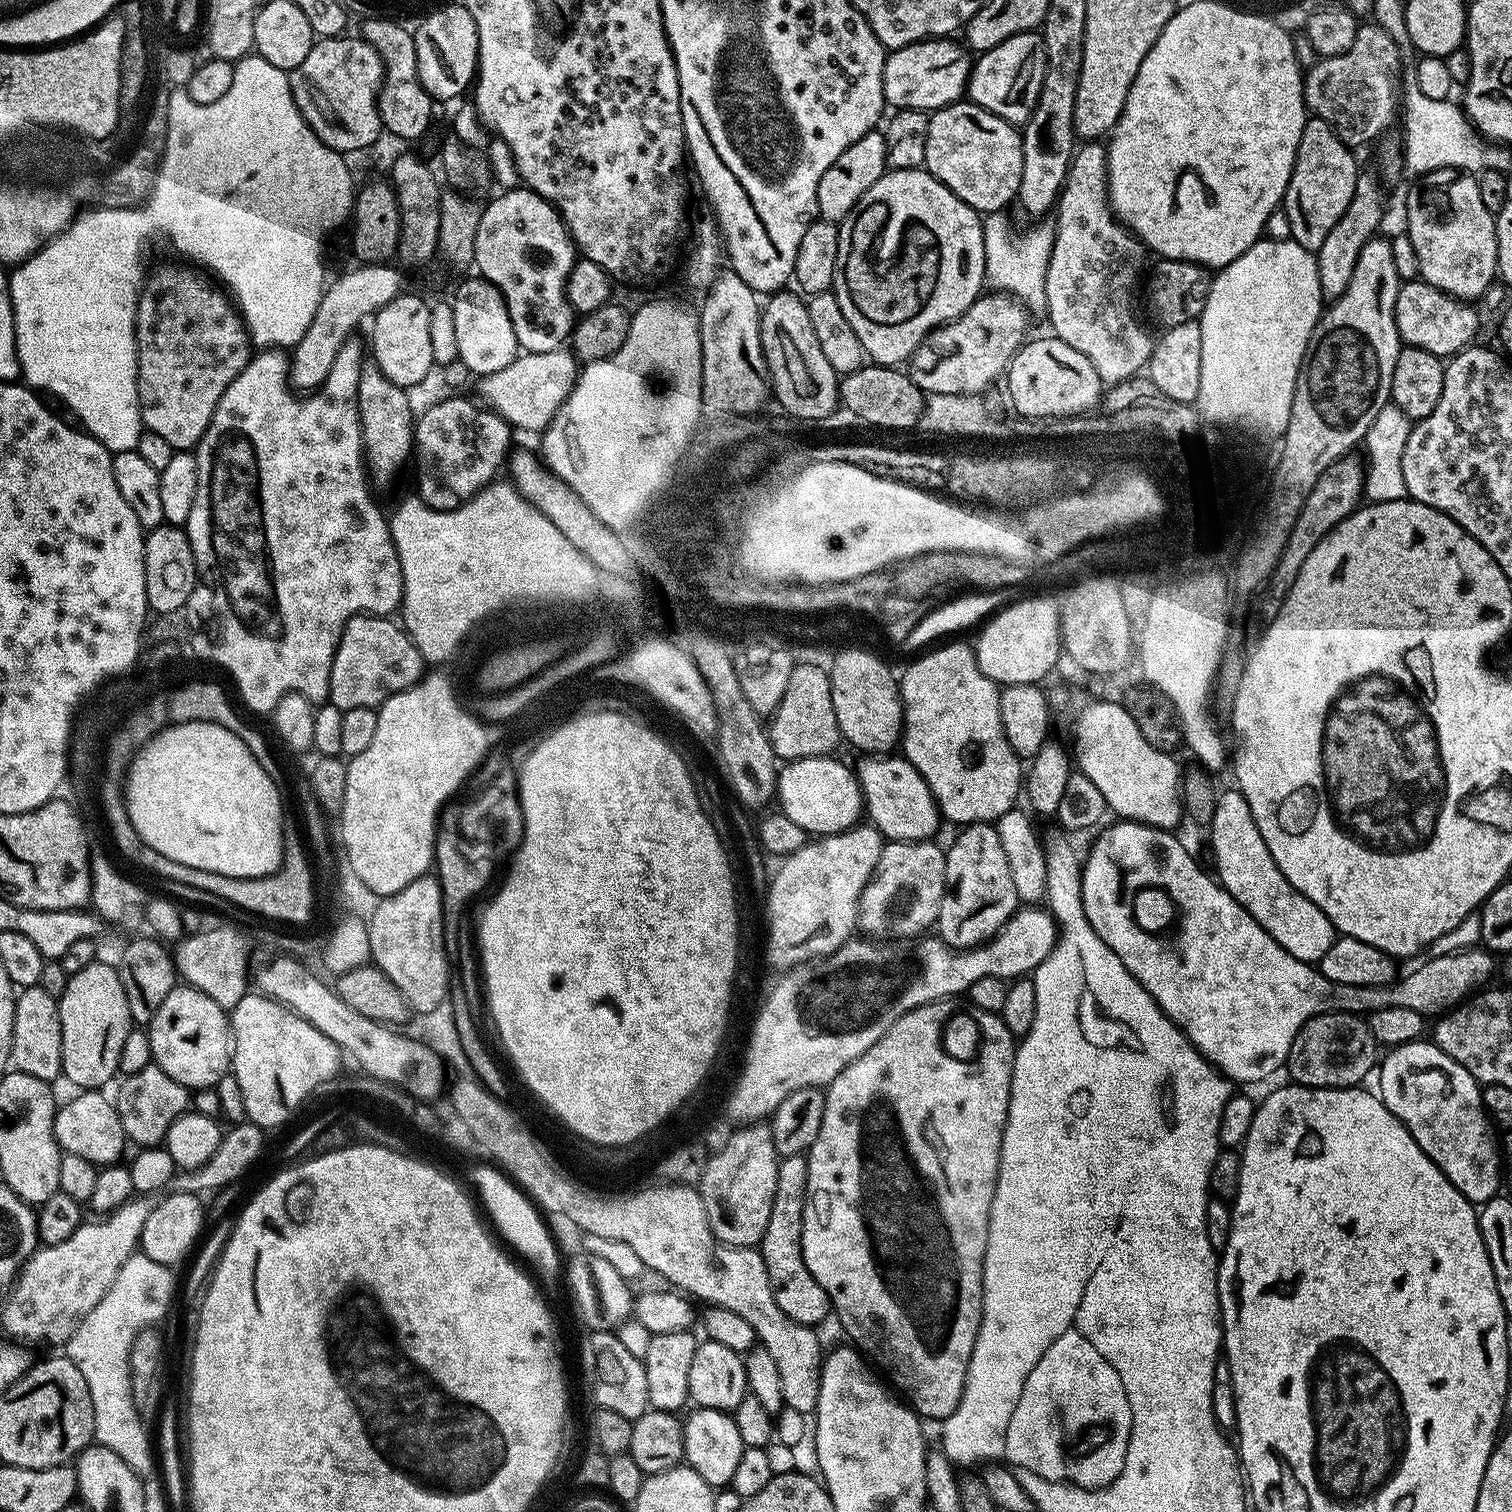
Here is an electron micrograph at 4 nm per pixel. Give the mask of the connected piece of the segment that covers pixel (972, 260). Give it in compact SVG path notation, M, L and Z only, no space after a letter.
M911 168L910 170L888 170L883 176L862 194L862 198L856 203L850 217L852 224L852 241L847 241L846 255L842 260L842 280L848 283L848 288L852 291L852 300L856 303L856 308L868 320L852 320L854 330L858 334L865 353L872 356L877 365L896 366L904 360L917 347L921 347L922 341L933 330L949 323L955 322L963 316L964 311L972 305L981 295L986 284L985 268L987 266L986 250L983 242L983 223L981 213L975 212L966 202L962 202L954 195L944 183L938 178L934 178L924 168Z

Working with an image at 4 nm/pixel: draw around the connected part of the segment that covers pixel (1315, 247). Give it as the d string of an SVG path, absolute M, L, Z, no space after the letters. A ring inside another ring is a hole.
M1312 118L1305 123L1302 138L1298 142L1290 182L1284 191L1282 213L1284 212L1285 218L1288 219L1287 235L1307 252L1315 254L1319 250L1330 230L1337 225L1338 220L1342 218L1342 214L1345 214L1350 205L1351 199L1354 198L1358 172L1356 172L1356 160L1352 154L1354 154L1353 149L1339 140L1336 130L1326 121Z

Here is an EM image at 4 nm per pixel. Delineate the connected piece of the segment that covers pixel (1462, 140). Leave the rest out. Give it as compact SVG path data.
M1415 82L1408 84L1408 89L1404 92L1404 144L1402 143L1402 152L1406 157L1406 164L1409 164L1416 172L1426 171L1428 164L1433 164L1436 168L1452 167L1460 168L1456 170L1464 170L1467 169L1464 167L1471 162L1472 156L1476 156L1480 152L1480 144L1476 141L1477 133L1474 131L1469 117L1460 110L1459 112L1448 112L1444 116L1444 107L1446 104L1443 100L1424 100L1422 103L1418 86Z

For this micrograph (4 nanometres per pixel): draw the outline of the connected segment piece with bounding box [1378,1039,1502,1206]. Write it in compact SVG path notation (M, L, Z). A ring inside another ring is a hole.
M1423 1039L1414 1040L1410 1044L1395 1045L1395 1047L1389 1051L1392 1053L1390 1053L1384 1060L1384 1064L1388 1068L1384 1068L1380 1072L1380 1088L1378 1087L1378 1095L1380 1099L1383 1100L1384 1104L1387 1105L1388 1109L1390 1109L1390 1111L1394 1113L1394 1115L1399 1118L1405 1126L1407 1126L1408 1132L1414 1138L1414 1142L1418 1142L1420 1149L1426 1153L1431 1160L1437 1164L1437 1166L1440 1167L1444 1177L1446 1177L1446 1179L1450 1181L1451 1184L1453 1184L1453 1186L1456 1187L1456 1189L1460 1191L1467 1200L1471 1200L1473 1205L1483 1206L1487 1200L1492 1199L1493 1196L1497 1195L1497 1193L1501 1191L1500 1164L1502 1165L1502 1148L1498 1143L1497 1129L1493 1127L1491 1123L1489 1123L1490 1125L1484 1124L1487 1122L1487 1120L1490 1120L1490 1113L1483 1099L1481 1099L1482 1088L1478 1081L1473 1078L1473 1076L1471 1076L1471 1074L1469 1074L1464 1067L1462 1067L1460 1064L1456 1064L1454 1062L1454 1058L1445 1056L1442 1049L1440 1049L1435 1042L1427 1042L1428 1044L1424 1043L1425 1041ZM1436 1060L1441 1060L1448 1068L1432 1068L1435 1066Z

